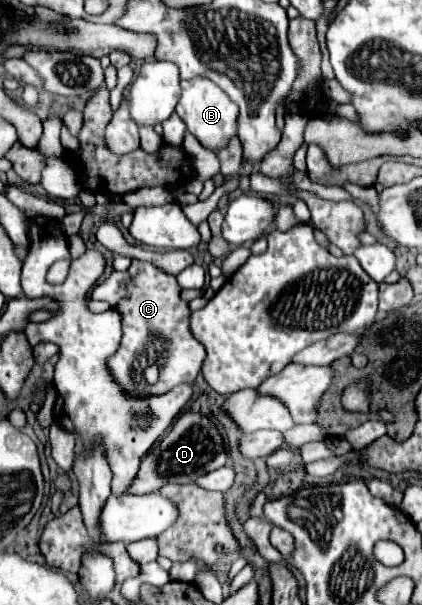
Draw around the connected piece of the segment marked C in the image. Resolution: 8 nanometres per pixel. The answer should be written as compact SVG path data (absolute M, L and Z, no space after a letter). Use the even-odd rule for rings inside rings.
M132 260L130 268L126 272L112 272L110 278L106 278L102 284L98 284L92 290L94 300L104 300L110 304L112 310L120 312L122 316L122 340L120 348L108 358L108 368L112 376L116 376L116 382L124 386L124 392L130 396L158 396L164 392L170 392L178 384L194 384L196 376L200 372L200 366L206 358L204 346L192 336L190 332L190 308L188 302L180 296L180 286L174 274L168 274L154 266L152 262L144 260ZM160 334L168 344L164 346L162 360L158 362L160 378L154 386L148 384L134 384L132 372L138 370L140 354L146 352L148 340Z

